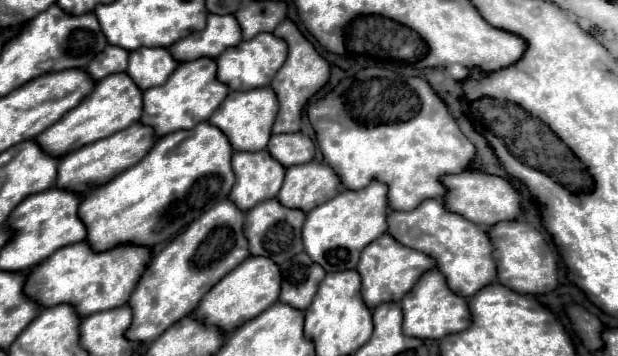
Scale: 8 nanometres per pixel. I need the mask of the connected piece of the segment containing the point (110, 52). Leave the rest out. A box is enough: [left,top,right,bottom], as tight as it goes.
[88,46,130,80]

